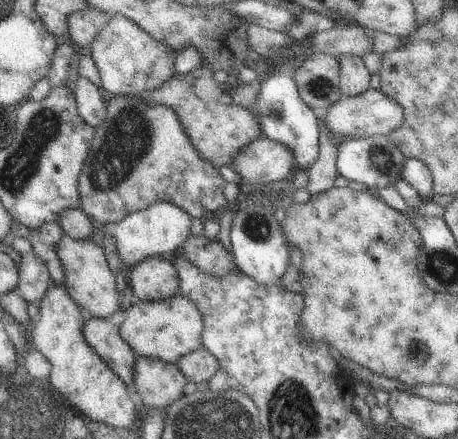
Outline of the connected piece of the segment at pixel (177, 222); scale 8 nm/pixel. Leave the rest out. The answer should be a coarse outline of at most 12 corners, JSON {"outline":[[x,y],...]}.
{"outline":[[162,201],[113,226],[122,269],[175,252],[191,216]]}

